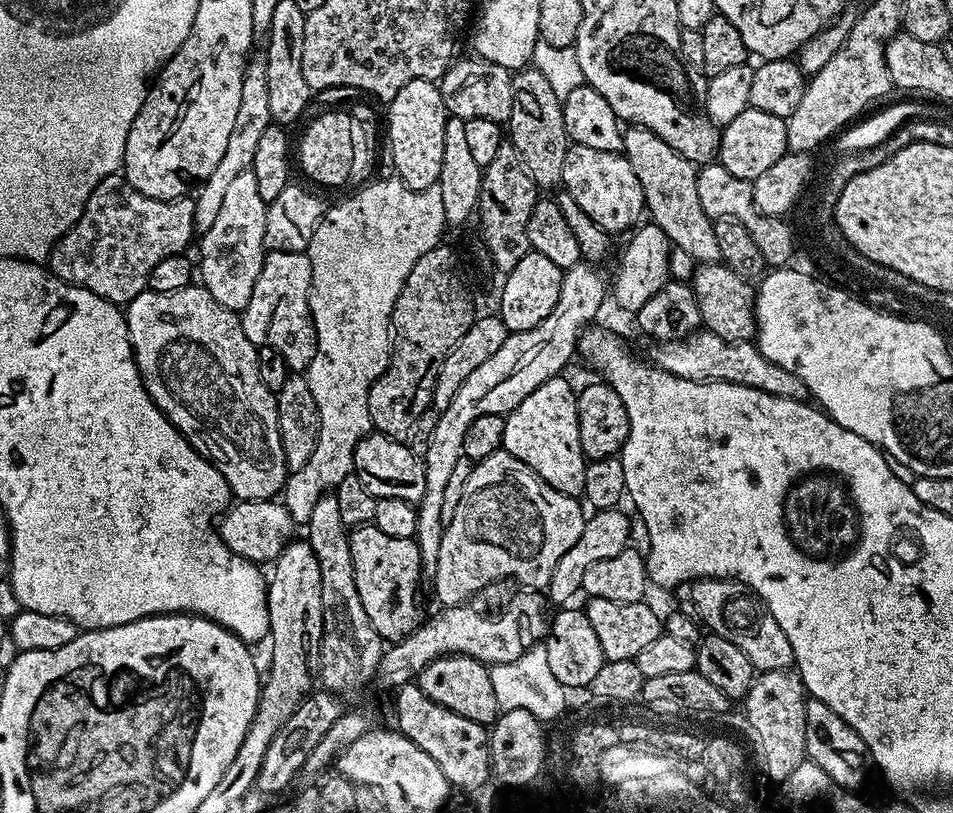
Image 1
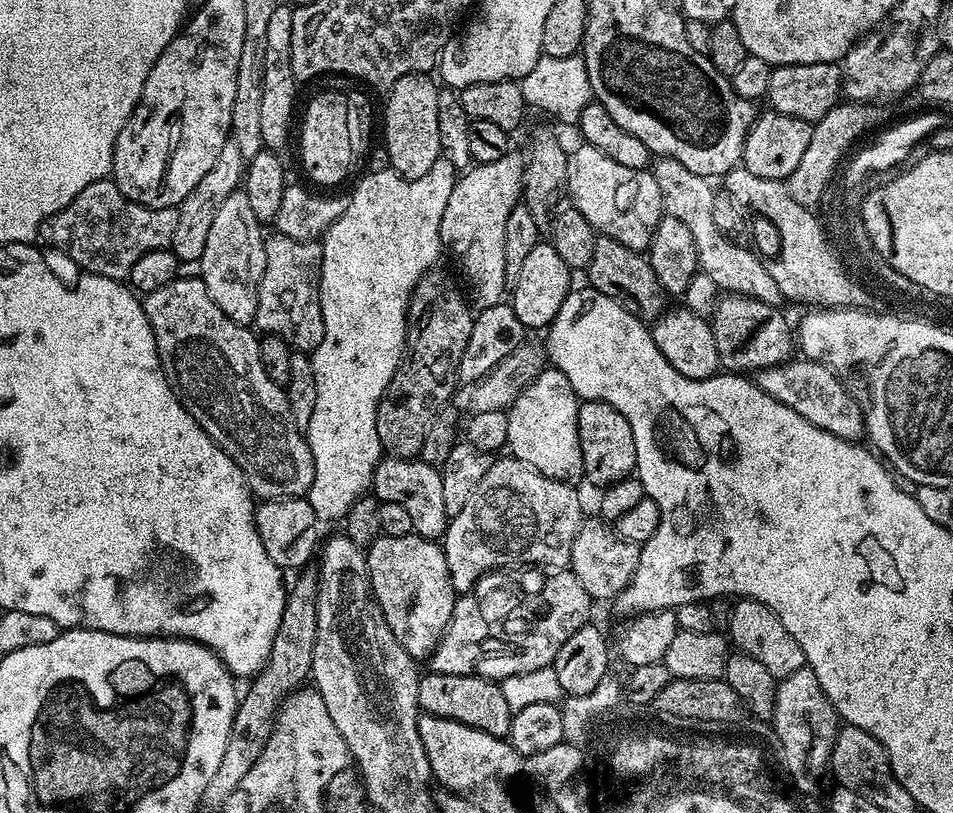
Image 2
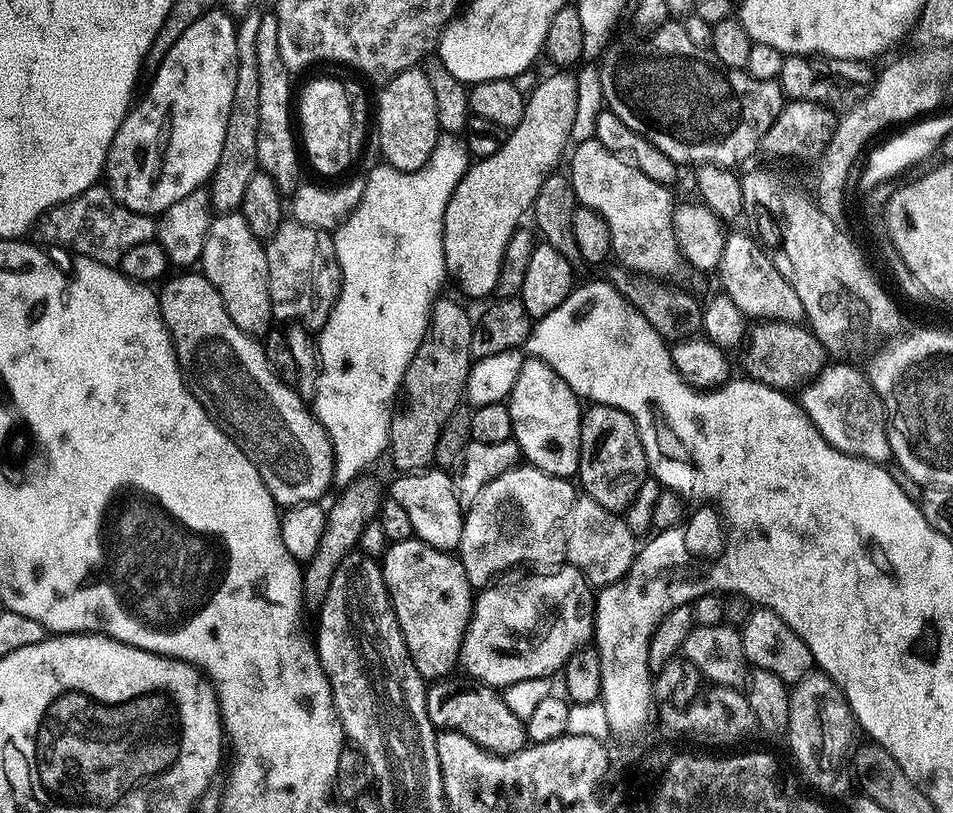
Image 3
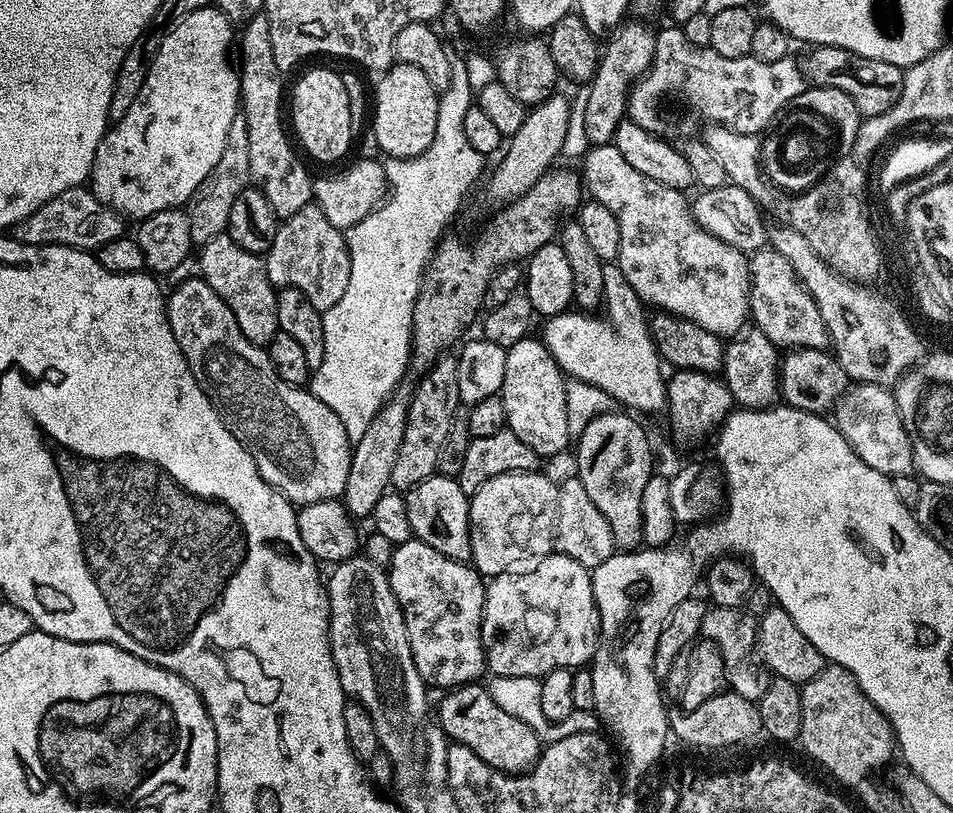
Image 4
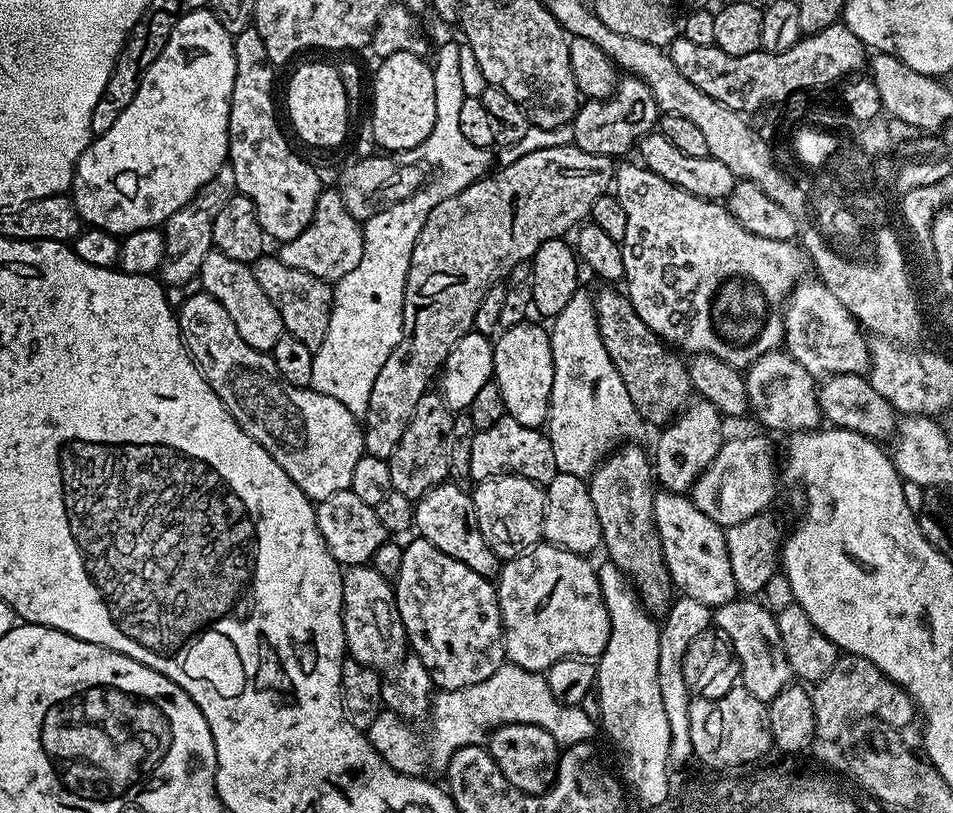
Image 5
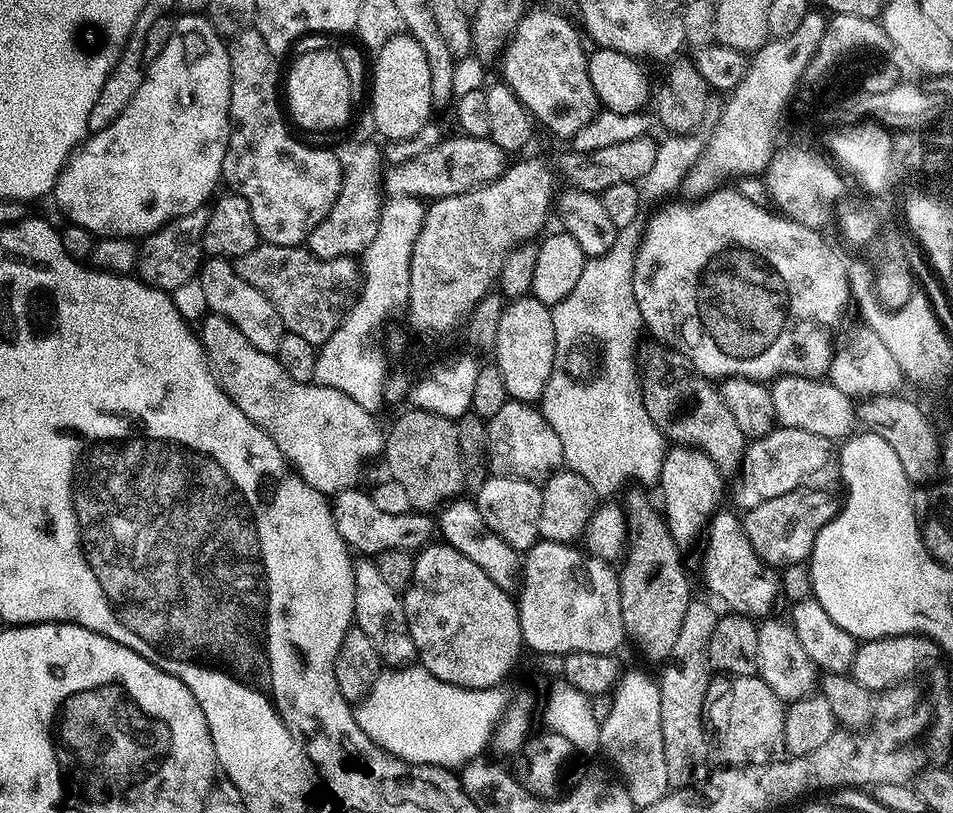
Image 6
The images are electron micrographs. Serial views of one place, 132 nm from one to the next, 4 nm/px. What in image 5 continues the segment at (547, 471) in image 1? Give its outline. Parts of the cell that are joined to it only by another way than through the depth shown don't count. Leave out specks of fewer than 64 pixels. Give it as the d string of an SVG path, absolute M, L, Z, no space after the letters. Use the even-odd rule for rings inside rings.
M532 323L505 328L495 337L492 375L498 390L502 390L505 413L522 422L522 426L543 429L548 422L550 390L554 386L552 338L547 327L539 328Z

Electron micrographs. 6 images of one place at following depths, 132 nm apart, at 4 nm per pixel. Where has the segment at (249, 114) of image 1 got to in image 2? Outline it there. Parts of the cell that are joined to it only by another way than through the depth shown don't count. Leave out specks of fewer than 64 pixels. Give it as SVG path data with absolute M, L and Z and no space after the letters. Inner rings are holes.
M230 138L222 146L222 154L218 154L218 162L202 174L202 182L186 194L186 198L176 208L178 214L178 226L174 230L174 238L170 245L172 252L185 265L195 265L202 258L202 250L206 250L206 238L210 235L210 225L214 222L214 214L218 214L218 206L230 198L232 192L241 187L244 178L246 158L242 150Z

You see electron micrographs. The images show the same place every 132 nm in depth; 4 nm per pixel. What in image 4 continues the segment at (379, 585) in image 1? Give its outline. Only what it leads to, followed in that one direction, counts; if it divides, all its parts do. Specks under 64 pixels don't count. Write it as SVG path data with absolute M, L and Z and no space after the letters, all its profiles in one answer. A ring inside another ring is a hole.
M415 538L396 545L392 563L388 565L386 571L392 593L395 594L398 606L404 615L414 666L425 685L432 687L433 684L434 687L440 688L439 690L451 690L460 688L464 684L477 683L481 679L480 675L485 675L486 672L484 643L480 637L486 584L480 573L467 563L438 554L438 550L426 546L426 542Z

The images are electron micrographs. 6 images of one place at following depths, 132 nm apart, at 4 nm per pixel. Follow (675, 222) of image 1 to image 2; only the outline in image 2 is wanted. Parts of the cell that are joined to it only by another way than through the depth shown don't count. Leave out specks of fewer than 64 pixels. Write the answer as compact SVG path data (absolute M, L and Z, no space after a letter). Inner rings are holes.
M669 156L659 157L651 165L650 171L662 194L663 211L678 218L678 222L683 222L686 230L690 230L699 267L706 274L710 274L710 278L714 278L716 285L728 294L749 296L758 302L779 305L782 297L778 290L778 282L774 282L774 274L770 274L768 264L760 261L750 249L739 248L736 242L721 234L710 219L710 212L706 206L711 205L714 199L714 191L712 192L711 186L708 185L711 183L705 177L686 170L682 162Z

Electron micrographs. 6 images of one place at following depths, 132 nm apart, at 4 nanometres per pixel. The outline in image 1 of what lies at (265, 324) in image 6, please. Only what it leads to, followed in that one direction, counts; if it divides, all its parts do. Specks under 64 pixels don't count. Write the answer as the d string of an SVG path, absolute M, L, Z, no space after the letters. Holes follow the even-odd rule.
M251 170L238 174L234 183L226 189L222 207L218 210L218 219L214 226L199 237L200 264L198 260L198 276L202 286L214 298L214 302L222 302L234 313L243 313L250 302L250 294L254 294L254 282L258 282L258 274L262 274L266 249L266 214L268 205L258 194L258 182Z

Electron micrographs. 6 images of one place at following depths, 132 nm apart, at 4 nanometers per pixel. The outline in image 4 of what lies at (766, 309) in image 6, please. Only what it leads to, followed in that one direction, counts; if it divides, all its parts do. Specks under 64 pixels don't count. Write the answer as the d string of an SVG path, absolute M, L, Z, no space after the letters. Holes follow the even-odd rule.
M615 143L589 147L588 153L582 158L582 164L584 164L582 184L587 195L593 200L602 202L602 206L609 208L614 214L614 218L618 218L618 230L622 230L618 266L622 270L622 274L626 274L626 282L630 282L630 286L634 286L634 294L638 294L640 301L648 306L653 304L651 306L653 309L681 316L690 322L698 322L698 326L702 326L702 330L710 330L715 336L721 338L731 338L741 331L750 320L748 297L752 295L752 269L749 257L745 253L739 252L734 246L714 238L709 232L699 228L696 225L696 219L692 217L689 197L684 197L687 195L681 189L662 186L662 182L654 182L654 178L646 178L646 174L638 174L638 170L634 170L634 166L630 166L630 162L626 162L626 158L622 158L622 154L618 154Z

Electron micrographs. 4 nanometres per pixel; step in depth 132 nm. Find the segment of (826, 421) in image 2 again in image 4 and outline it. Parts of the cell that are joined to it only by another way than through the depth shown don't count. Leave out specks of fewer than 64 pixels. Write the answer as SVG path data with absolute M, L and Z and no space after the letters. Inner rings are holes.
M853 383L845 388L834 405L836 428L850 442L854 454L868 468L878 470L883 476L893 478L913 471L912 443L898 414L895 395L883 384Z

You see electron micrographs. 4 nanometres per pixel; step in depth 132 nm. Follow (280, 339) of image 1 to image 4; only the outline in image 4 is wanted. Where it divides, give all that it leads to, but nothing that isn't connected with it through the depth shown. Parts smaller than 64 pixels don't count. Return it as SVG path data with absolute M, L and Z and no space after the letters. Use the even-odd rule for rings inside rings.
M317 204L302 206L298 214L283 217L274 234L274 242L266 254L264 265L270 282L277 289L296 288L321 314L330 310L350 282L350 254L345 233Z

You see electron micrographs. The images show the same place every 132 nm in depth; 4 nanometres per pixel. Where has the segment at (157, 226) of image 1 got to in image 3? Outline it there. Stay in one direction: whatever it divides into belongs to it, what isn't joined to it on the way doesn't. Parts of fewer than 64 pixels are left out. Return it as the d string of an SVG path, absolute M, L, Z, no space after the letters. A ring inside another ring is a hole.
M93 186L69 200L63 200L41 214L38 221L43 243L57 244L77 257L89 256L99 264L119 265L122 254L138 242L146 242L156 235L157 221L151 215L135 212L122 206L104 186Z

